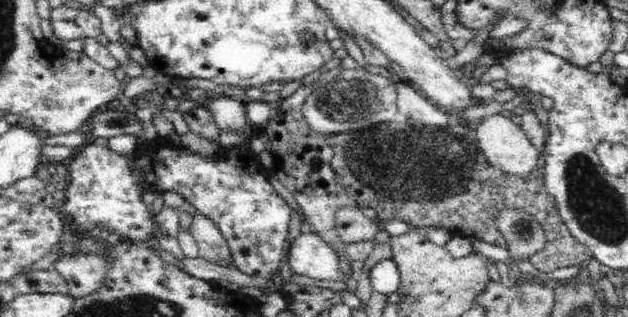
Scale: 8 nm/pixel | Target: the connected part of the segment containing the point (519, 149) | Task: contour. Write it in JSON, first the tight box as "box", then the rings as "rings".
{"box":[477,113,541,177],"rings":[[[507,113],[494,114],[486,117],[478,124],[477,138],[484,157],[492,167],[520,177],[530,175],[534,170],[541,167],[541,152],[536,149],[521,126],[517,126],[510,120]]]}

